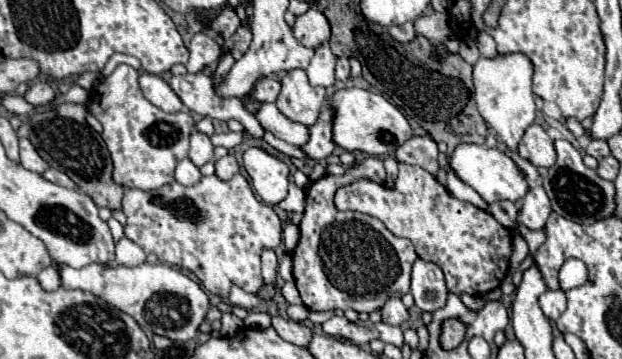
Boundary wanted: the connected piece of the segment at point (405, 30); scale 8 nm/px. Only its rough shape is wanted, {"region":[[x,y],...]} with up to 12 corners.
{"region":[[412,23],[392,25],[388,33],[400,41],[408,43],[416,37]]}

